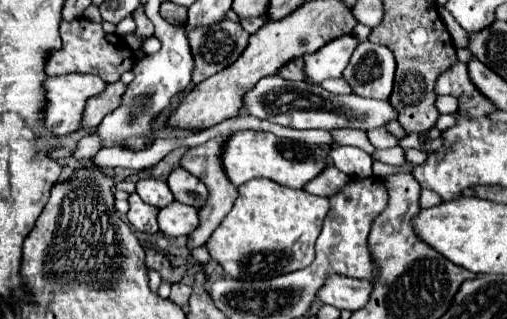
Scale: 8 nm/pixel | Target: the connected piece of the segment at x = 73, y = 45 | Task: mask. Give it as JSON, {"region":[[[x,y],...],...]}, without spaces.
{"region":[[[77,18],[73,22],[61,22],[61,40],[63,48],[59,52],[53,52],[47,60],[45,72],[47,76],[63,76],[63,74],[97,74],[105,78],[107,82],[117,82],[123,72],[133,68],[135,56],[129,48],[129,44],[123,46],[123,38],[117,34],[105,34],[101,24],[89,22],[87,18]]]}

